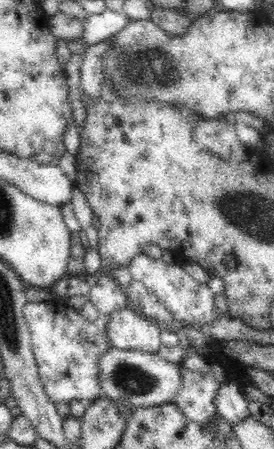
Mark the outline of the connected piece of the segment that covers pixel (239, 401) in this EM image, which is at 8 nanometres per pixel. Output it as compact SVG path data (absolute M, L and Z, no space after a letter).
M235 381L222 383L214 404L216 404L217 413L231 426L244 421L250 415L248 399L244 398L244 395L240 393L240 387L237 387Z

